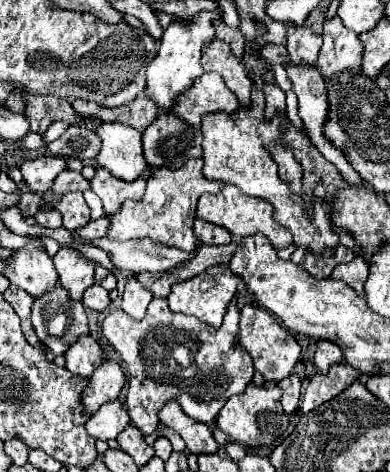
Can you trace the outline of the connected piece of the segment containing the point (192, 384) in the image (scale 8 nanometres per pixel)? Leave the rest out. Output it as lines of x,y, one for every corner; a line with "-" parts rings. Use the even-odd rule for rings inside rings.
235,297
227,307
223,325
211,333
205,327
197,327
197,333
195,329
189,329
189,317
183,313
173,313
165,299
153,299
141,321
129,317
123,309
115,309
105,317
103,335
121,355
129,371
127,411
143,435
155,433
159,423
157,413
169,399
175,399
195,421
211,425
227,399
243,393
247,383
251,383
255,369
251,355
243,349
243,345
239,345
237,325
239,309
-
189,337
191,341
197,337
201,343
189,343

